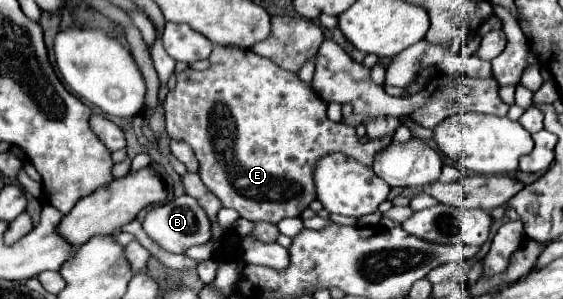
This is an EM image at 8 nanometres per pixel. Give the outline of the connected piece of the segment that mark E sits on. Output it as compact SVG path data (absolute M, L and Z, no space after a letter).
M214 46L210 62L210 68L202 72L186 68L178 74L178 84L168 92L164 104L166 132L172 140L182 140L194 150L206 188L222 200L224 208L234 208L246 220L268 220L278 224L284 218L300 216L316 198L312 170L320 156L342 152L370 166L372 156L392 140L392 136L384 136L382 140L360 140L356 128L330 122L326 116L328 102L320 98L312 82L302 82L298 72L284 70L252 50Z

